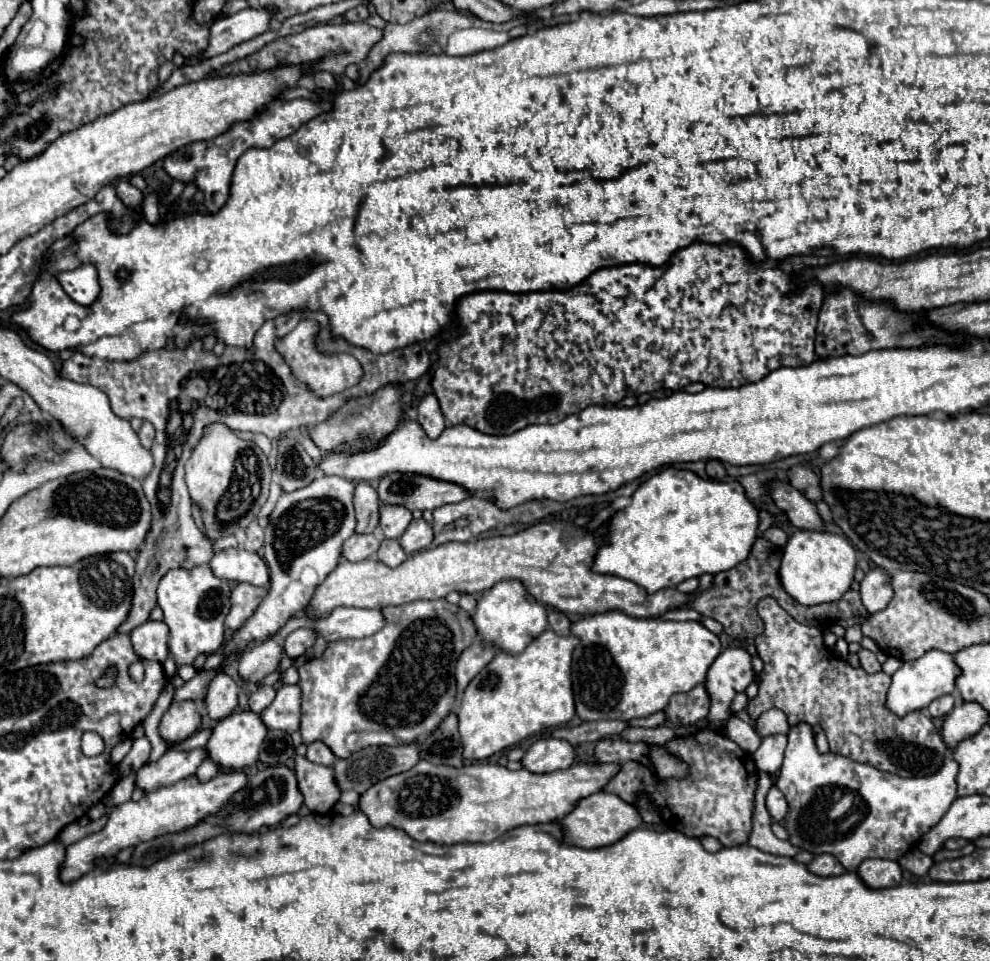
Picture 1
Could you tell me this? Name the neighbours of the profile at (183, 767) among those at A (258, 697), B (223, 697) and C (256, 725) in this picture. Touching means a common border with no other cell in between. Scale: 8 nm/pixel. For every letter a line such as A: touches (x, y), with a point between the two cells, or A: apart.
A: apart
B: apart
C: touches (207, 752)

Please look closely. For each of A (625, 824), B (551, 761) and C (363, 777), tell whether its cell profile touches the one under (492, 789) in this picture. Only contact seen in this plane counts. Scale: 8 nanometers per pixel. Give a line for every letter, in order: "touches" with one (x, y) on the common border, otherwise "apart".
A: touches (579, 801)
B: touches (548, 772)
C: touches (390, 776)

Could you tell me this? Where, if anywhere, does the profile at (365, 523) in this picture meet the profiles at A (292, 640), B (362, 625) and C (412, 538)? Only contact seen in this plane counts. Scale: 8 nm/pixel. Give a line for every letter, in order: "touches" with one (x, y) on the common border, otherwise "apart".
A: apart
B: apart
C: apart

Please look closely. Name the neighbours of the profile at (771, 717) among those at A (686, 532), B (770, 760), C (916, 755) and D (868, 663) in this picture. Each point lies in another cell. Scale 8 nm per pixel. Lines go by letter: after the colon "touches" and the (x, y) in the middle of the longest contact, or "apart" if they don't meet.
A: apart
B: touches (774, 734)
C: touches (778, 709)
D: apart

